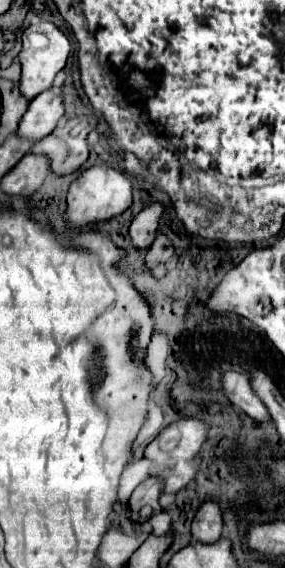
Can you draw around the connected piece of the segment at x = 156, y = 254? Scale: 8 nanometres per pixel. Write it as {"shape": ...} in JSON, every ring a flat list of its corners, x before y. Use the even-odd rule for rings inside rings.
{"shape":[[159,234,145,254,145,266,155,278,163,278,165,276,165,264,171,256,173,256,171,242,163,234]]}

